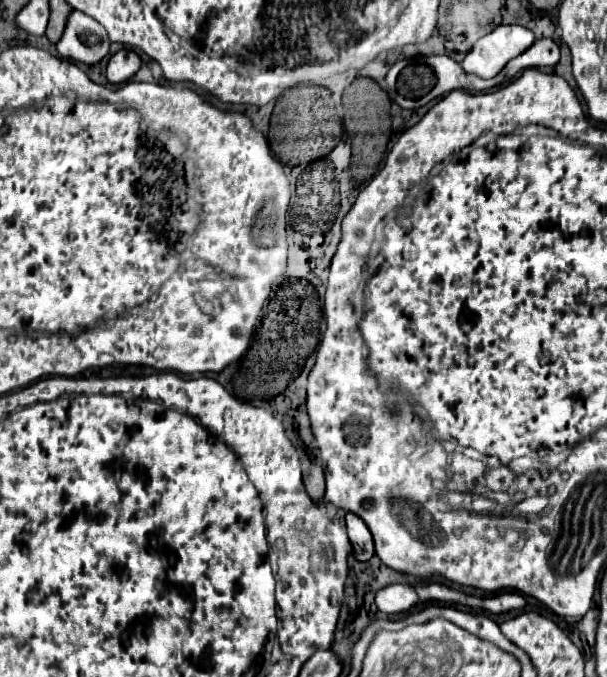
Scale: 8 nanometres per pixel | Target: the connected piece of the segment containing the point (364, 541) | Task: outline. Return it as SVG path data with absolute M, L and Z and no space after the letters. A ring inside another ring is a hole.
M347 513L345 523L347 523L347 535L349 535L349 541L353 545L355 559L357 561L369 561L373 557L375 549L373 549L371 533L367 531L367 525L355 513Z

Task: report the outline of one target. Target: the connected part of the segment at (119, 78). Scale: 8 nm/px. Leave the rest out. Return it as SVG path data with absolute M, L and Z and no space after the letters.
M121 49L115 55L111 55L107 63L107 79L111 83L125 83L129 77L137 73L139 65L141 65L141 59L135 51Z

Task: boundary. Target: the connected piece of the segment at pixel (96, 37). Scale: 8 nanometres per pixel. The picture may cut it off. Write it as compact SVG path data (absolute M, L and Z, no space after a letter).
M73 9L57 43L57 51L65 59L93 65L109 53L109 45L111 41L107 39L107 31L103 31L103 27L99 27L99 23L89 15Z

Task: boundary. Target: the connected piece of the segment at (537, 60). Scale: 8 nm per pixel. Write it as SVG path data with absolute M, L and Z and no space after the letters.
M537 39L527 51L519 55L521 71L531 67L551 67L559 61L559 45L553 39Z

